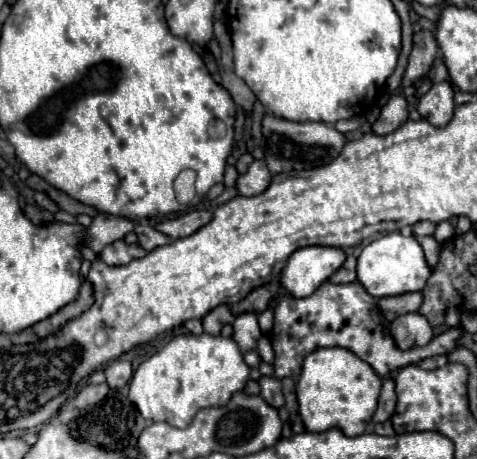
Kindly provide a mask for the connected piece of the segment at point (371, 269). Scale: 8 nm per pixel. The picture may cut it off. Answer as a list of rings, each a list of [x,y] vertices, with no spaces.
[[[390,232],[378,240],[366,244],[358,256],[358,280],[366,292],[374,298],[398,296],[408,292],[420,292],[430,278],[430,266],[424,258],[422,246],[414,236],[404,236],[400,232]]]

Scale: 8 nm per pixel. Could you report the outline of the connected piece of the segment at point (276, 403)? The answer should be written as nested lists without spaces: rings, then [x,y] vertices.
[[[262,376],[258,380],[262,392],[260,396],[264,396],[264,400],[268,400],[268,404],[272,404],[274,408],[282,408],[284,406],[284,396],[282,396],[282,388],[280,388],[280,380],[278,378],[270,378],[270,376]]]

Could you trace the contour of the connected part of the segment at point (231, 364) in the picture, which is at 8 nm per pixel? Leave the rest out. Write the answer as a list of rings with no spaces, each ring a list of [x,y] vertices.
[[[180,334],[180,336],[174,336],[164,348],[160,348],[156,354],[152,354],[148,360],[144,360],[136,368],[136,372],[130,380],[128,400],[132,400],[136,404],[136,408],[140,410],[140,414],[150,422],[166,422],[168,420],[170,426],[186,428],[198,410],[228,404],[230,396],[236,390],[244,388],[244,384],[248,380],[248,372],[250,372],[250,368],[246,366],[242,352],[236,348],[236,342],[232,338],[208,336],[208,334],[198,334],[198,336],[196,334]]]

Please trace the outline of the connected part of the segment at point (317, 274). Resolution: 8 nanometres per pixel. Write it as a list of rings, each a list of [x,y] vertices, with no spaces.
[[[304,246],[296,250],[282,272],[282,284],[294,296],[310,296],[316,292],[342,264],[346,252],[334,246]]]

